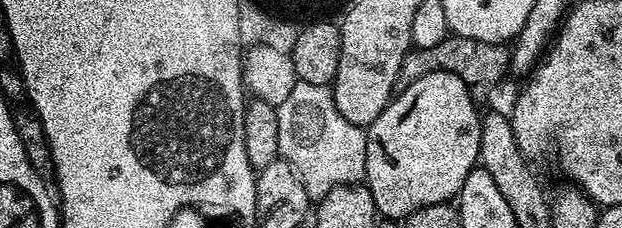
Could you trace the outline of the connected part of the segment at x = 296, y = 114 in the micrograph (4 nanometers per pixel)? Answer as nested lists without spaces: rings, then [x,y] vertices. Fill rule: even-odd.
[[[295,80],[288,99],[276,108],[278,156],[298,172],[304,191],[311,199],[321,199],[337,185],[358,183],[365,178],[366,129],[348,123],[348,119],[336,111],[334,90],[330,85]]]

